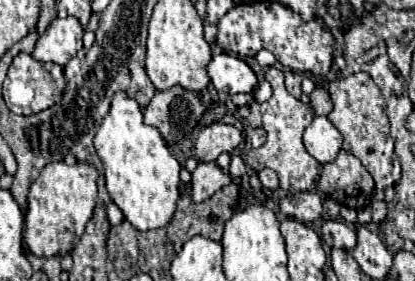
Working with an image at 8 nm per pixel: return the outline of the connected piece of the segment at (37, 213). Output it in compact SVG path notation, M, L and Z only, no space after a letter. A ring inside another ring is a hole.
M49 163L33 181L27 197L23 245L37 257L65 255L79 243L97 201L97 171L89 163Z

